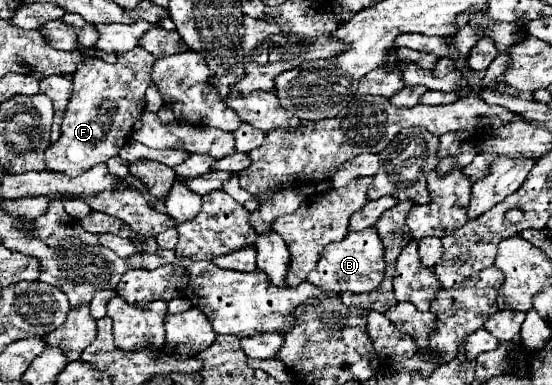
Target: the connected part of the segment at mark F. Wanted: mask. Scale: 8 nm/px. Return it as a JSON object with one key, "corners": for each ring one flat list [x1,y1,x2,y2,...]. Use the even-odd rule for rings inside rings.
{"corners":[[131,49,117,53,117,61,111,65,97,55,85,55,73,73,73,93,63,115,61,137,51,143,45,151,47,169,61,171,67,175,79,175,93,165,107,163,111,157,119,155,125,143,131,139,131,127,145,111,145,91,151,85,149,71,155,63,155,57,145,49],[103,101,113,101,115,113,99,113]]}

